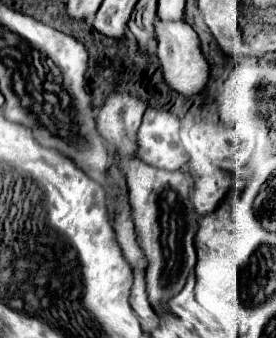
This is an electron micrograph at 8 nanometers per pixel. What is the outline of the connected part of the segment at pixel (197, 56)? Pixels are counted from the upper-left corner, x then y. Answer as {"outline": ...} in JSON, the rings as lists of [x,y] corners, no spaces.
{"outline":[[[160,18],[156,20],[154,28],[156,28],[156,40],[158,40],[156,54],[160,60],[162,76],[164,76],[166,84],[174,92],[178,92],[186,98],[198,94],[198,90],[202,90],[202,86],[206,86],[206,82],[210,80],[210,64],[206,62],[206,58],[200,50],[198,34],[186,22],[162,22]]]}

